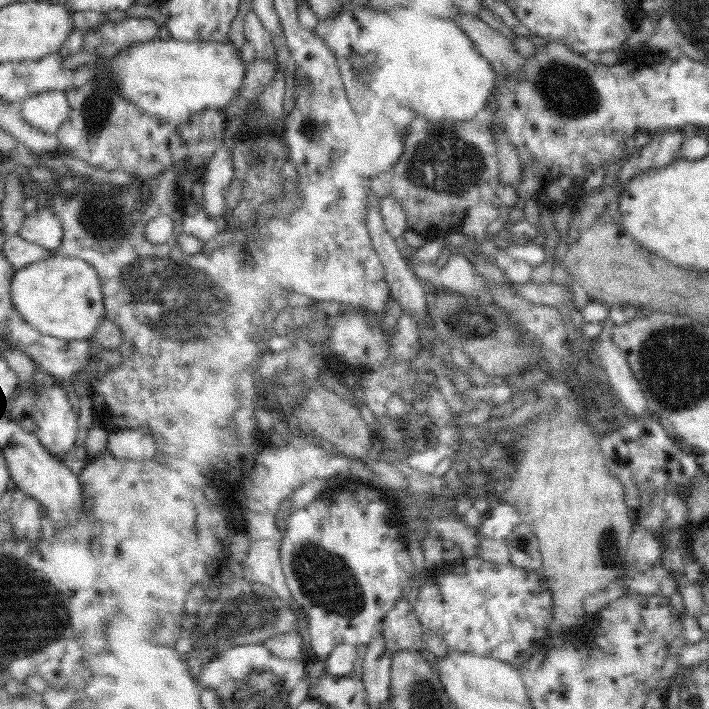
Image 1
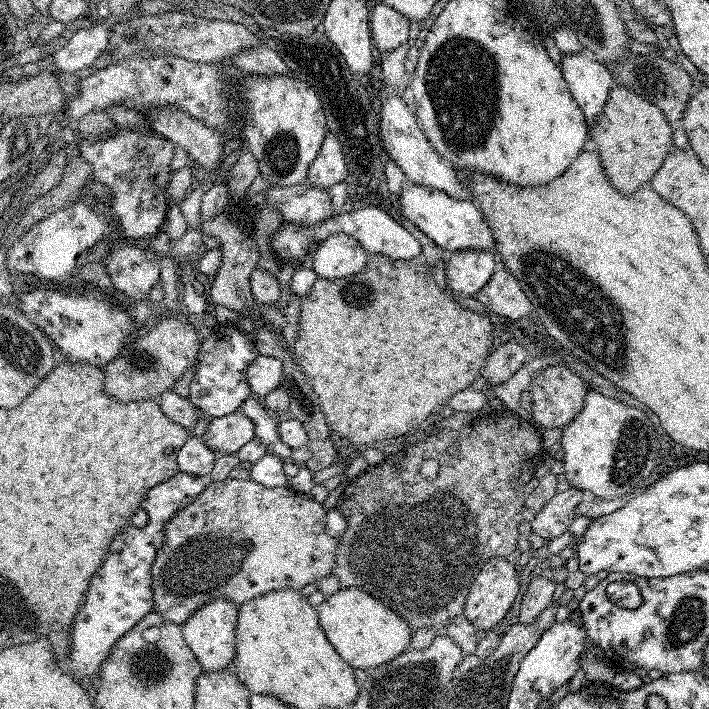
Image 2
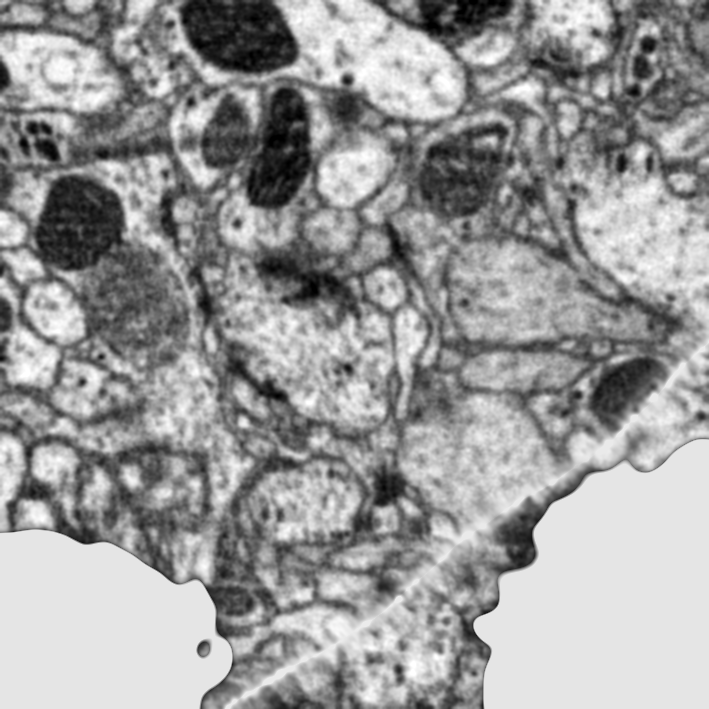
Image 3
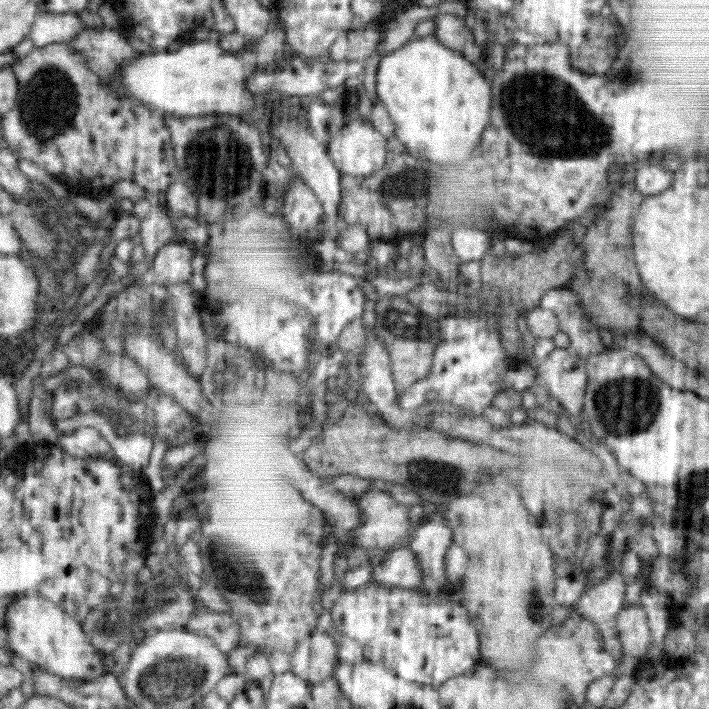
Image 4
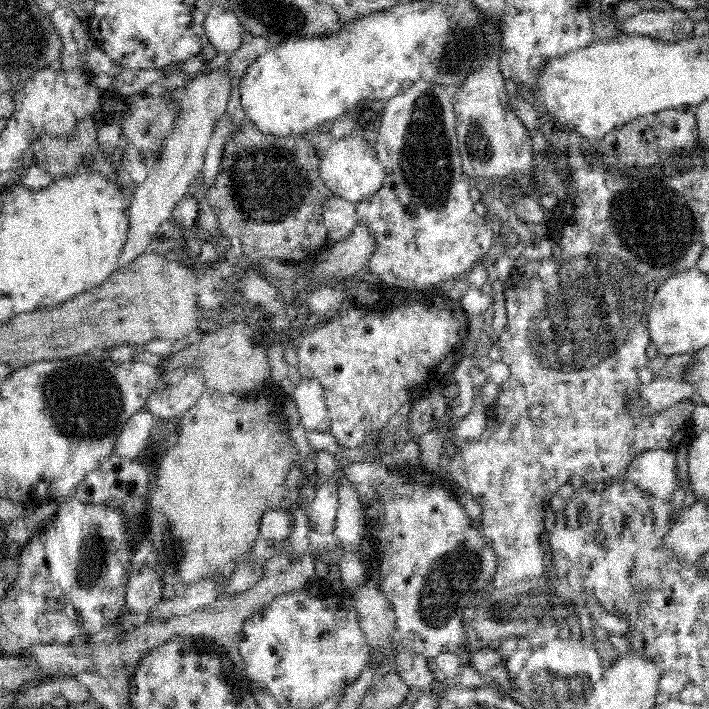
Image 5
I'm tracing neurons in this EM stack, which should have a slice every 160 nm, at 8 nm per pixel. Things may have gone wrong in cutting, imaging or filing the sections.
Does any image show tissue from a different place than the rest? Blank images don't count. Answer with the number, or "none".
2

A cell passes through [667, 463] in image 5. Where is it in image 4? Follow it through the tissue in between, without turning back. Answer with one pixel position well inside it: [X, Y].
[86, 442]

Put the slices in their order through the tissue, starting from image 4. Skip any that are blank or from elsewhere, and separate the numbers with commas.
4, 1, 5, 3

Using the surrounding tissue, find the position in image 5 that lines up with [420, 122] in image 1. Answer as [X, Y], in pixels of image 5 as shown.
[303, 144]

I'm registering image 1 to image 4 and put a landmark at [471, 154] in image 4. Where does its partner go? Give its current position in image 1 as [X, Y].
[488, 130]

